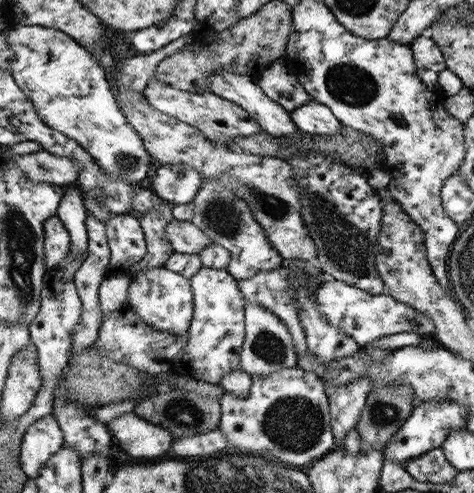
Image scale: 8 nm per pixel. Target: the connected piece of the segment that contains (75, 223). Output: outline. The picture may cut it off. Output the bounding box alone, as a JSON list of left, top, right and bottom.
[57,185,88,281]

